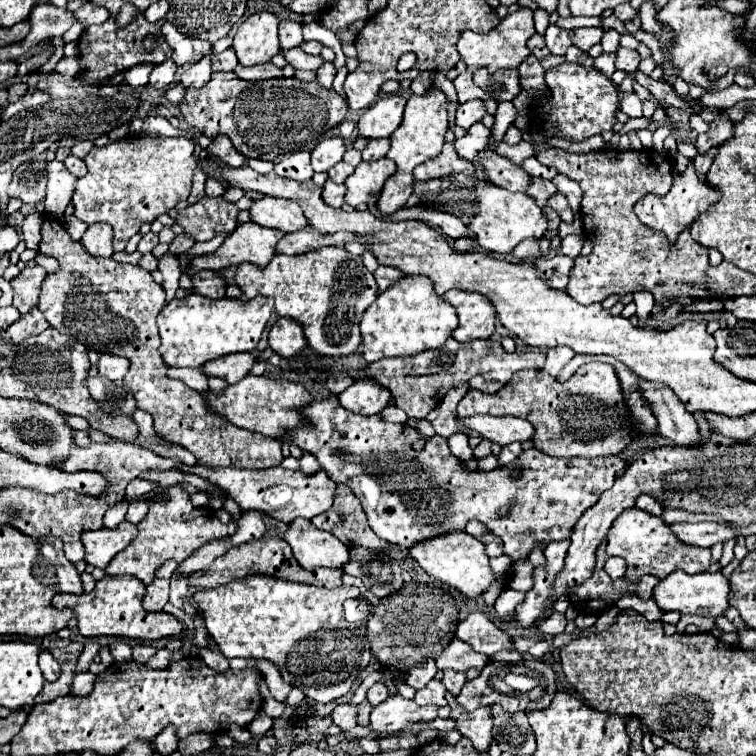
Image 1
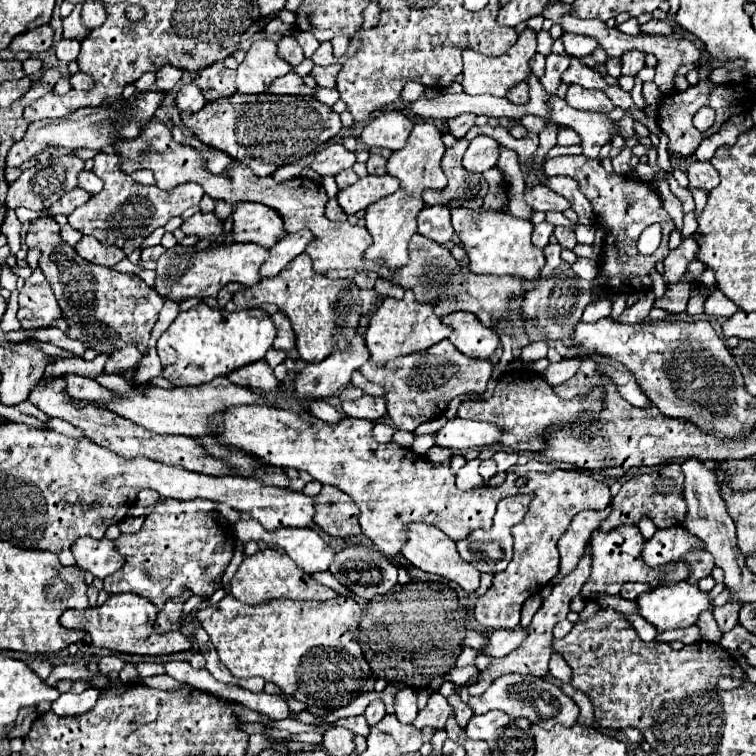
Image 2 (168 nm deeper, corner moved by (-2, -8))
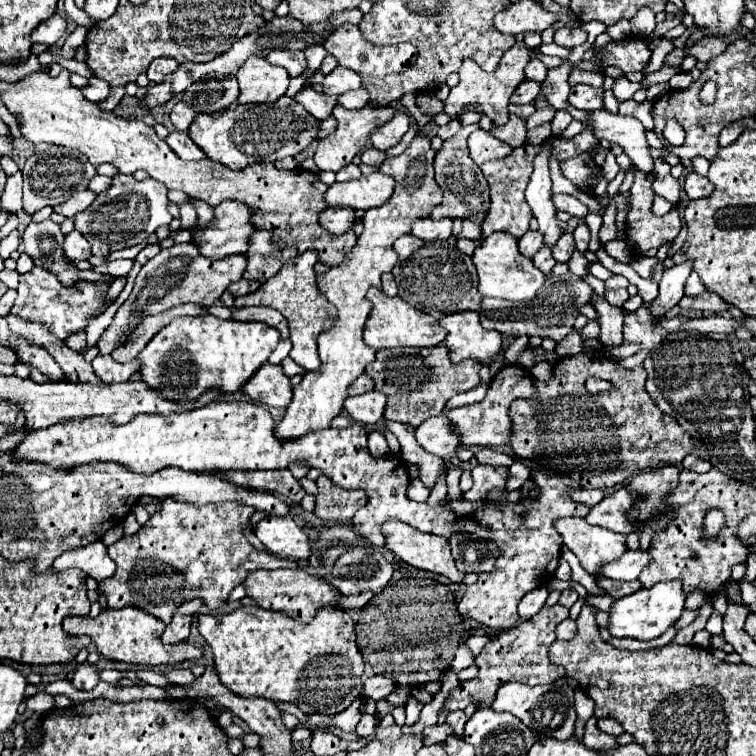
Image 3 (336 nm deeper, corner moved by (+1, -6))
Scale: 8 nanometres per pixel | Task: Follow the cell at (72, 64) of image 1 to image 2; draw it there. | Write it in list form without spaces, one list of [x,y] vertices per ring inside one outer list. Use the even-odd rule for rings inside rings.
[[[78,72],[78,74],[70,76],[70,82],[72,82],[72,86],[76,90],[90,90],[94,86],[94,80],[88,74],[84,74],[84,72]]]

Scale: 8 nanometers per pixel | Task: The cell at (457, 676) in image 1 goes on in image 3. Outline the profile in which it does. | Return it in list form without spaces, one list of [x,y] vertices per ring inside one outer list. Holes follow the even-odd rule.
[[[463,710],[449,712],[449,714],[447,714],[447,722],[451,724],[451,728],[453,728],[453,732],[455,732],[457,736],[463,736],[463,726],[465,726],[465,722],[467,722],[467,716],[465,716]]]

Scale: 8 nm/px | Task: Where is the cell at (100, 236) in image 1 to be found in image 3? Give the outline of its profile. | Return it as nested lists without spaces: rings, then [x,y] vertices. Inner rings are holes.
[[[73,230],[71,234],[67,234],[67,236],[65,236],[63,250],[65,250],[65,254],[67,254],[67,258],[69,258],[71,262],[89,260],[89,258],[93,256],[93,254],[91,254],[91,246],[89,246],[87,238],[85,238],[81,232],[77,232],[77,230]]]

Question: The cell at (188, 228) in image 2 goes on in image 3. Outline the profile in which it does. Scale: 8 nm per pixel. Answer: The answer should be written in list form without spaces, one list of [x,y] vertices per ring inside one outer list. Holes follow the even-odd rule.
[[[183,204],[181,206],[181,226],[183,228],[193,228],[197,222],[197,216],[195,216],[195,210],[191,204]]]

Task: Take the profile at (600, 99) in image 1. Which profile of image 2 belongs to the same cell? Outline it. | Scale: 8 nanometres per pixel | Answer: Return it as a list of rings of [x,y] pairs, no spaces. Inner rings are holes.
[[[570,86],[566,102],[576,110],[590,110],[590,112],[610,112],[614,110],[612,100],[602,90],[588,90],[580,86]]]

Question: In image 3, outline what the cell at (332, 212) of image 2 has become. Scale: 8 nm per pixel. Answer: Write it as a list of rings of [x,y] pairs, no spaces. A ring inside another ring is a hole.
[[[325,208],[319,214],[319,222],[323,228],[327,228],[333,234],[343,234],[349,230],[355,222],[355,212],[351,208]]]

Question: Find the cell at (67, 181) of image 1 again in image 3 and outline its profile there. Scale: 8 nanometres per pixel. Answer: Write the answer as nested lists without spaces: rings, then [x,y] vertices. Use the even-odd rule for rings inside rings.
[[[83,190],[83,192],[73,194],[67,202],[53,206],[53,210],[59,212],[59,214],[63,214],[63,216],[67,216],[67,218],[71,218],[71,216],[75,216],[77,212],[85,210],[85,208],[95,200],[95,196],[97,196],[97,194],[91,192],[91,190]]]

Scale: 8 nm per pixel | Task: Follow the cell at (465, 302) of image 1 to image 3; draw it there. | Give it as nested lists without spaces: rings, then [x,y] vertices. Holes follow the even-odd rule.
[[[477,312],[447,314],[439,322],[447,330],[447,338],[443,340],[443,344],[449,350],[451,362],[471,358],[485,364],[501,352],[501,334],[497,330],[485,330],[479,322]]]

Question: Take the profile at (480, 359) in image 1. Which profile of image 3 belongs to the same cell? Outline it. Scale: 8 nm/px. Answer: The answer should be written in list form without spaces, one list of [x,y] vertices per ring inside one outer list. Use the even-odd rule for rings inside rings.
[[[443,344],[431,348],[393,348],[377,352],[375,362],[365,368],[365,374],[375,382],[375,390],[387,396],[385,416],[395,422],[419,426],[425,418],[437,416],[447,400],[455,394],[469,392],[481,384],[479,380],[479,362],[451,362]]]

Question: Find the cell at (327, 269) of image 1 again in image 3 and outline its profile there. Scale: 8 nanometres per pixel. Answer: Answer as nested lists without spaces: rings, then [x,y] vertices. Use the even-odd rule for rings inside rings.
[[[315,250],[303,252],[295,258],[291,258],[289,262],[285,262],[285,266],[279,270],[279,274],[269,278],[267,282],[263,282],[255,292],[235,298],[235,308],[269,306],[269,308],[279,310],[287,318],[291,342],[293,342],[289,356],[305,370],[317,370],[317,366],[321,364],[319,354],[317,354],[317,336],[331,324],[331,320],[329,320],[331,306],[329,306],[327,298],[317,290],[317,284],[315,284],[315,270],[313,270],[315,262],[317,262]]]

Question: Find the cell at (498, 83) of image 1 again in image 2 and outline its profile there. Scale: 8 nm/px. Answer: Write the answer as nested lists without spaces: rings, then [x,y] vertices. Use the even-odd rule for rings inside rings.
[[[528,82],[516,84],[516,86],[508,92],[508,100],[510,100],[512,104],[526,104],[526,102],[528,102]]]

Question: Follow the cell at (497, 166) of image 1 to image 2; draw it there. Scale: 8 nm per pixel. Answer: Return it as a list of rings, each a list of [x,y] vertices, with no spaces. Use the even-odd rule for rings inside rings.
[[[548,186],[532,188],[530,192],[524,192],[524,196],[526,196],[528,206],[532,206],[534,210],[542,210],[542,212],[550,212],[550,210],[552,212],[564,212],[564,210],[570,208],[570,202],[564,196],[552,192]]]

